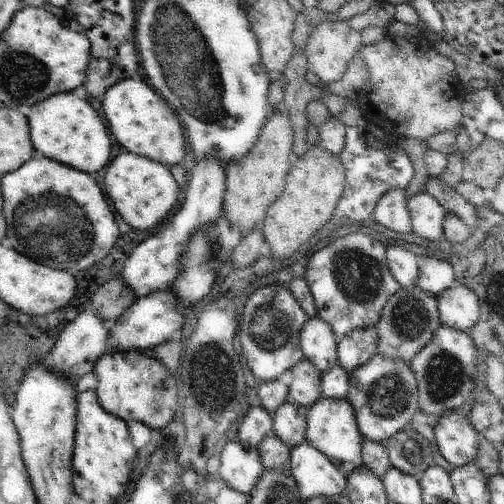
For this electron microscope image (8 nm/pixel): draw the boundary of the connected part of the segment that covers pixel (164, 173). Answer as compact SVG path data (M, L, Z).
M124 151L107 164L104 186L116 212L125 222L138 230L150 230L164 220L176 206L181 187L170 173L170 168L132 152Z

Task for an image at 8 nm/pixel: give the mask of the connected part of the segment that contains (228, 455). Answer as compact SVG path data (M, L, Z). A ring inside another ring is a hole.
M227 441L216 476L230 488L250 495L264 470L259 448L247 448L240 442Z

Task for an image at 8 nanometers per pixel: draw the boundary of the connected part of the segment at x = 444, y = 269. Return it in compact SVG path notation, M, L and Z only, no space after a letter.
M420 258L420 274L418 276L418 286L428 292L438 296L442 290L450 288L456 284L454 278L454 268L450 261L444 258Z

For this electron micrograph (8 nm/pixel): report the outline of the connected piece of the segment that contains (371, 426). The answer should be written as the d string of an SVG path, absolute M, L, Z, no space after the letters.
M376 352L368 364L358 366L349 374L347 401L353 406L356 422L363 438L385 442L404 430L419 410L418 385L414 370L400 358L386 358Z

